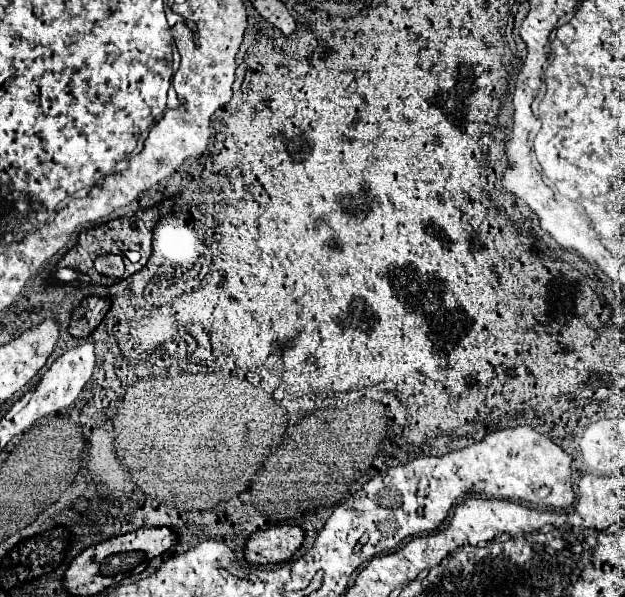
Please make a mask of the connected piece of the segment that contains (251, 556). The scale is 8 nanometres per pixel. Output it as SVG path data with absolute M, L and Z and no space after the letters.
M273 526L249 538L243 558L249 564L281 564L287 562L301 546L303 530L297 526Z

